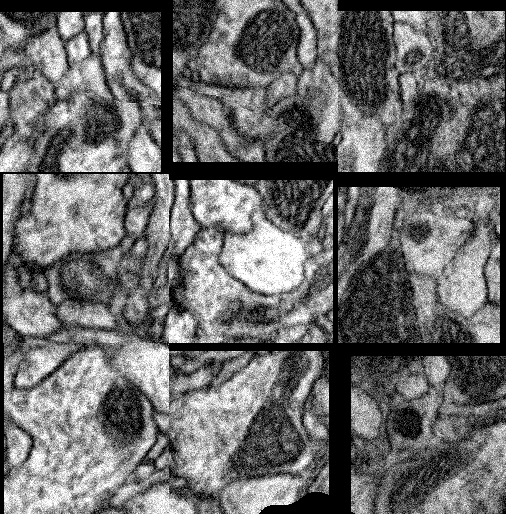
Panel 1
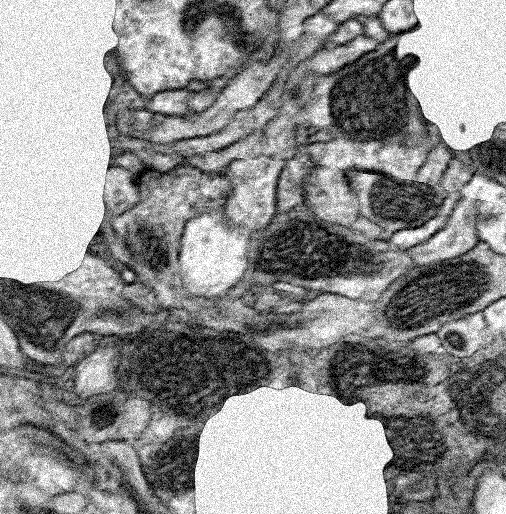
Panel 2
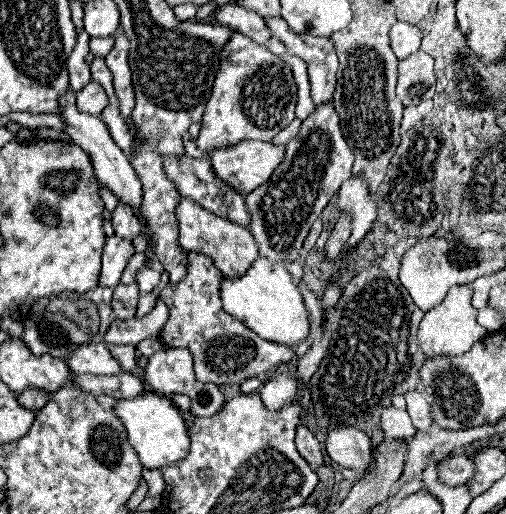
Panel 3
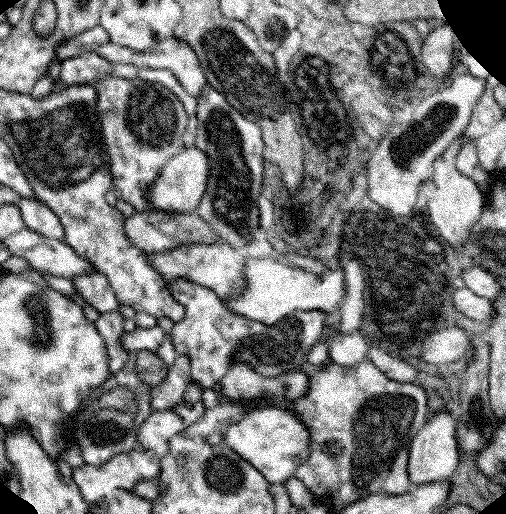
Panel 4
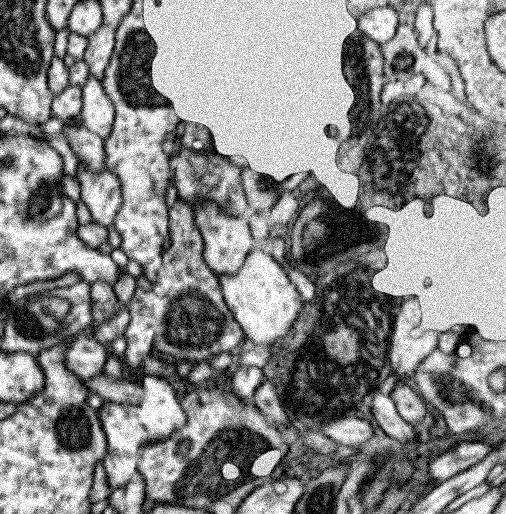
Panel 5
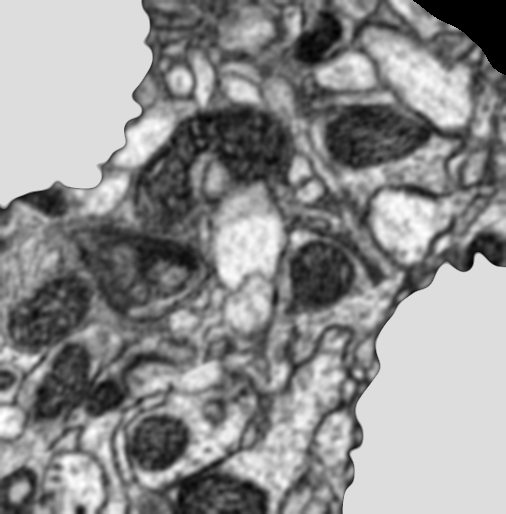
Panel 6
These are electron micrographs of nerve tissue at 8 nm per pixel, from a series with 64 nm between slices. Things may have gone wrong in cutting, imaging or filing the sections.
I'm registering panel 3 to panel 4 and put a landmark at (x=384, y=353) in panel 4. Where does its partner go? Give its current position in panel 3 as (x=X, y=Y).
(x=307, y=423)

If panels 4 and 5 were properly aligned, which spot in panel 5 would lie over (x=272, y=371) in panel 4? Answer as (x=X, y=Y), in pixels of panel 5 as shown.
(x=176, y=348)

